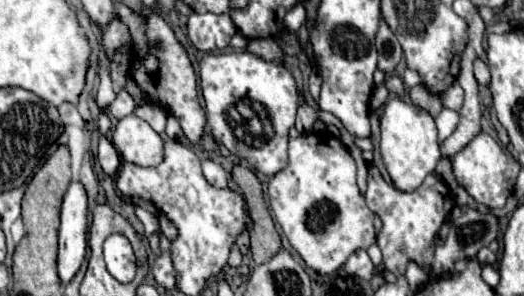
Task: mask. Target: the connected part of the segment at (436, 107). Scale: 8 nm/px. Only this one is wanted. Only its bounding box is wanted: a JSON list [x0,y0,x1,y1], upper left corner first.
[409,85,443,117]

